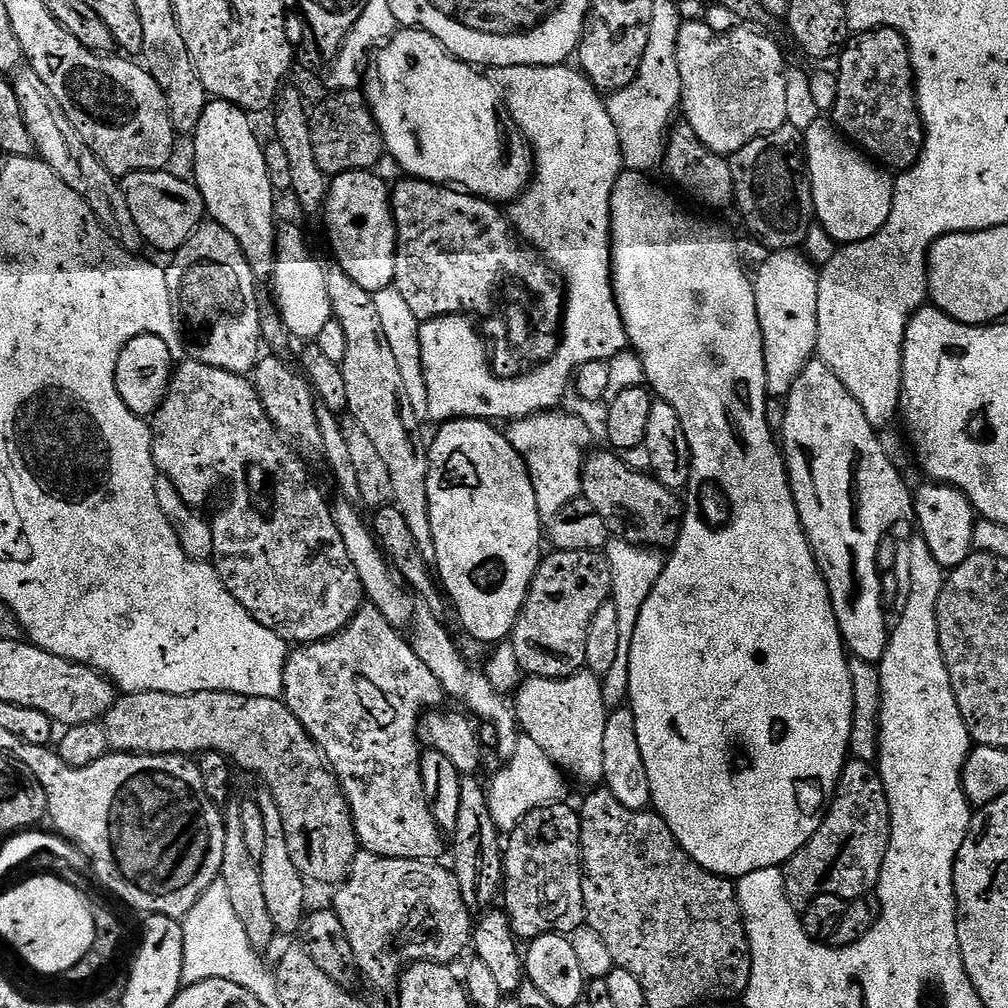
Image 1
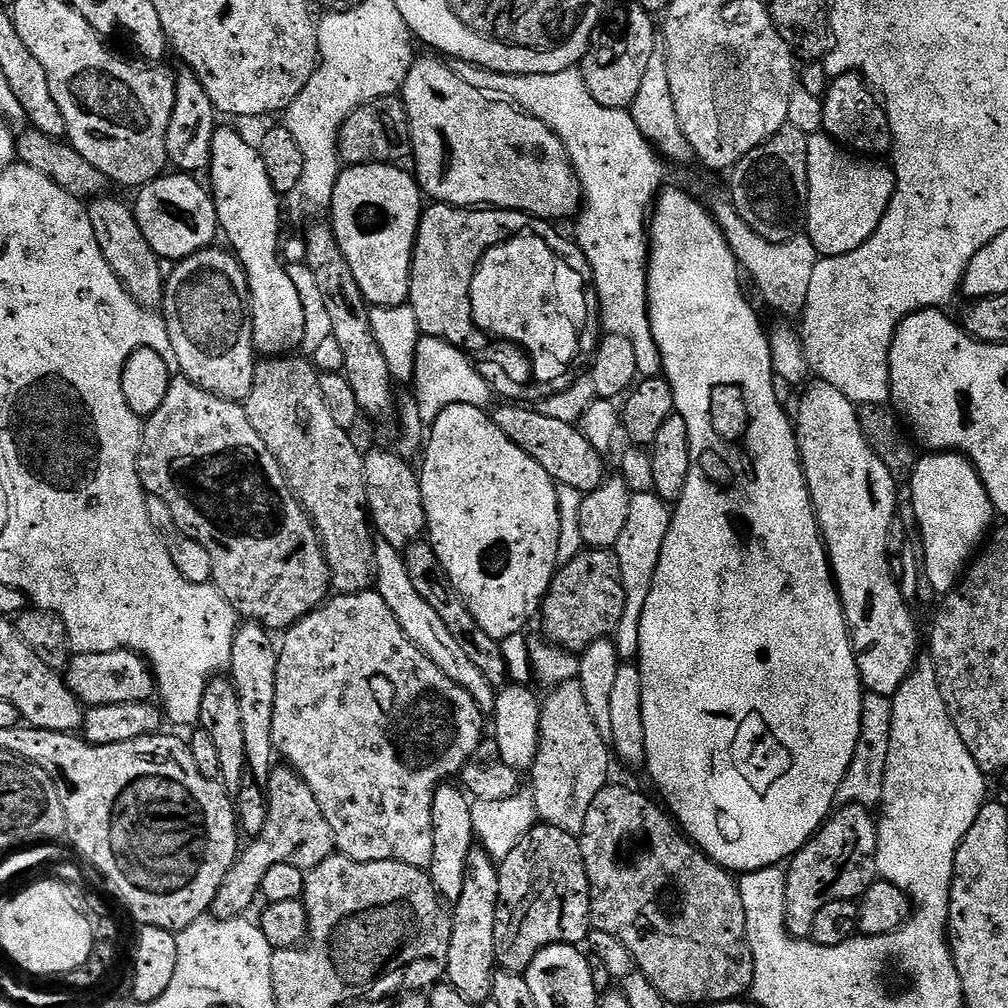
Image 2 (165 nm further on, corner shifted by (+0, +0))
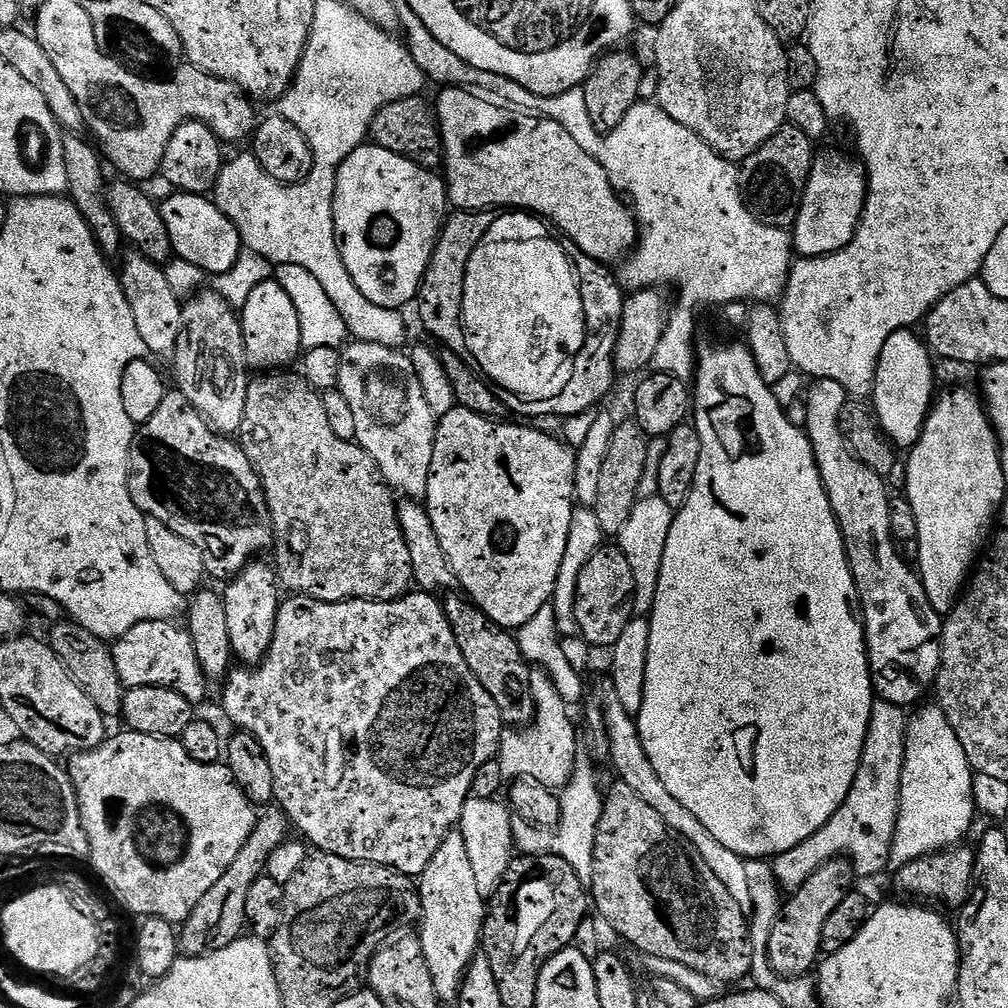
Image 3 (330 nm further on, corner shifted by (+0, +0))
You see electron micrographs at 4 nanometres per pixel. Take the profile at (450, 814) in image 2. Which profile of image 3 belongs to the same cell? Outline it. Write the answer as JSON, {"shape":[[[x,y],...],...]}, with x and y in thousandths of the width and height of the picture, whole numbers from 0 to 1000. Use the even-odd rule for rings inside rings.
{"shape":[[[456,824],[444,825],[431,851],[427,851],[427,859],[415,871],[415,888],[415,905],[421,908],[415,928],[423,958],[427,958],[427,970],[431,970],[433,989],[438,994],[451,993],[462,962],[477,939],[482,908],[482,889],[474,883],[470,859],[466,859],[462,833]]]}

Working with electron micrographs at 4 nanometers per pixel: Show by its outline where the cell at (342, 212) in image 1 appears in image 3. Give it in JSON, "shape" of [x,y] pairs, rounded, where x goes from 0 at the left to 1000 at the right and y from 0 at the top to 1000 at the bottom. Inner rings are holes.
{"shape":[[[368,141],[358,143],[335,169],[329,203],[337,255],[343,268],[347,268],[347,276],[351,276],[351,284],[355,284],[371,304],[397,308],[402,305],[400,302],[408,303],[417,290],[423,264],[431,252],[433,238],[446,206],[441,180],[433,174],[430,168],[415,165]]]}

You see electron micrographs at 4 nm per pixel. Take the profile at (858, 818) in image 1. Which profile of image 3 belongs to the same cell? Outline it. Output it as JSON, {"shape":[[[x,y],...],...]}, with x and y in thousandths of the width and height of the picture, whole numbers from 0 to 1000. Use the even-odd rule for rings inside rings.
{"shape":[[[830,851],[819,855],[796,880],[789,882],[786,889],[777,894],[774,910],[768,915],[768,923],[764,923],[764,935],[762,936],[762,953],[764,958],[773,968],[802,968],[811,959],[814,951],[813,936],[815,935],[815,922],[817,916],[823,912],[823,906],[835,896],[847,883],[847,875],[851,870],[844,853]]]}

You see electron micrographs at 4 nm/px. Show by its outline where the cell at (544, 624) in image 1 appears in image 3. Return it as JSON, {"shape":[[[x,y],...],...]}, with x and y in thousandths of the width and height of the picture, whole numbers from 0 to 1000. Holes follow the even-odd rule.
{"shape":[[[598,542],[581,558],[573,571],[572,587],[569,593],[569,613],[572,625],[580,638],[588,644],[606,644],[609,637],[629,614],[629,569],[621,550],[614,542]]]}

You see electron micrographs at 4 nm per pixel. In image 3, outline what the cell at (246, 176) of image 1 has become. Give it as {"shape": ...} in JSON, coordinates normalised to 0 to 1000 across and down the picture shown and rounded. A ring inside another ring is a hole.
{"shape":[[[272,276],[260,280],[249,289],[240,305],[238,322],[242,328],[242,346],[247,366],[282,367],[297,358],[300,352],[300,323],[296,323],[296,310]]]}

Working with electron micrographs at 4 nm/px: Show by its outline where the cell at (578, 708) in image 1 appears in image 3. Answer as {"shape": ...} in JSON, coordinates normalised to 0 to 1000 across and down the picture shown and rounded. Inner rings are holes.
{"shape":[[[579,748],[572,749],[567,770],[560,782],[555,783],[556,814],[551,821],[517,820],[514,825],[514,841],[521,849],[553,849],[562,855],[573,867],[573,871],[583,875],[587,871],[589,859],[589,835],[593,831],[593,815],[597,815],[600,787],[595,786],[595,774],[591,771],[591,762],[587,754]]]}

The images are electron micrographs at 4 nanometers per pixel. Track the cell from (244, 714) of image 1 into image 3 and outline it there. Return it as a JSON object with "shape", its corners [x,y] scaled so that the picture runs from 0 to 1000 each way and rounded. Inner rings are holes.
{"shape":[[[271,804],[271,806],[264,807],[263,810],[261,807],[255,813],[248,831],[244,831],[244,839],[240,839],[240,843],[236,843],[236,851],[232,851],[232,855],[228,855],[228,863],[224,863],[224,867],[220,867],[220,871],[216,871],[216,875],[212,875],[212,879],[208,879],[208,883],[204,883],[204,887],[200,887],[196,899],[192,899],[188,911],[184,913],[178,922],[177,940],[182,947],[203,948],[212,942],[220,942],[220,938],[228,938],[228,935],[238,932],[246,916],[244,911],[244,887],[248,887],[248,879],[252,877],[255,871],[263,868],[270,844],[277,837],[287,832],[287,829],[288,814],[281,806]]]}

